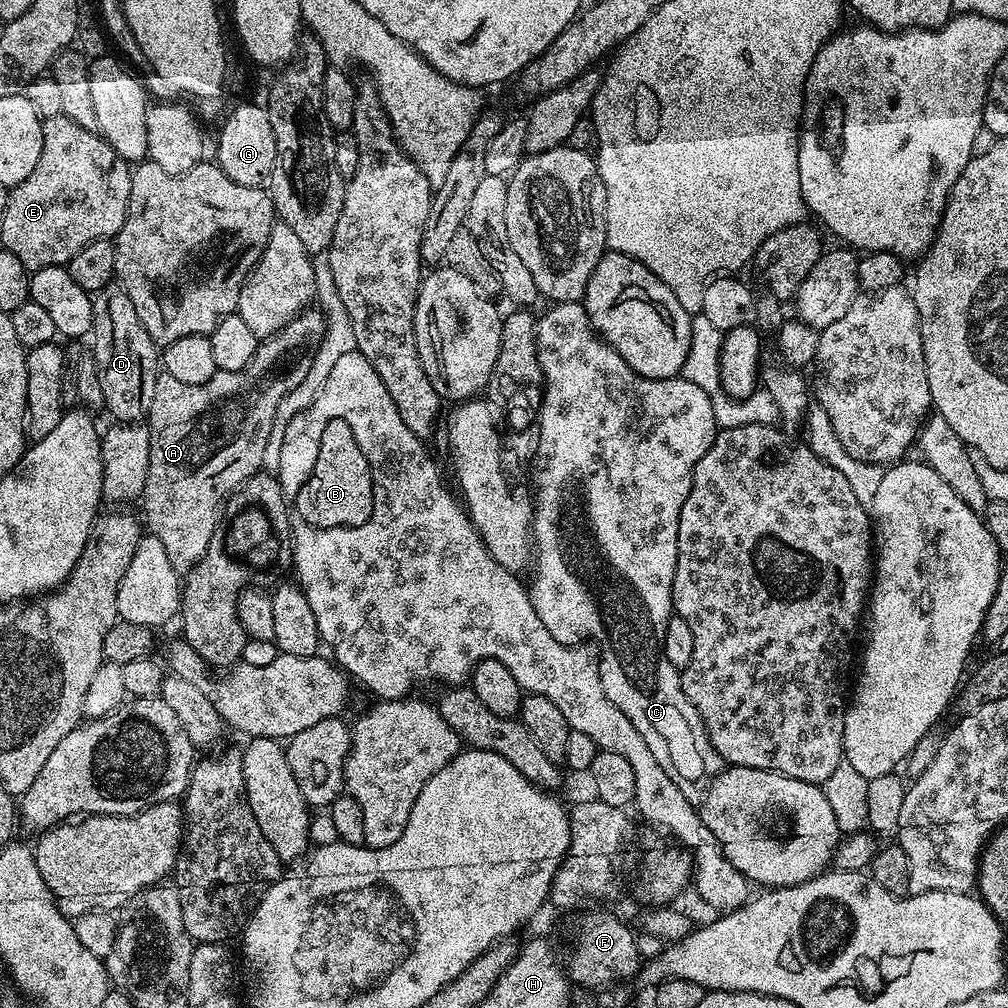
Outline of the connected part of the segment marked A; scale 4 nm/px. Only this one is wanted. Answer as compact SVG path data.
M319 307L305 308L282 330L257 343L254 358L245 368L237 372L217 370L205 384L186 386L186 382L178 382L178 378L157 375L154 398L146 417L150 434L150 470L146 470L142 520L147 531L166 546L166 554L170 554L170 562L178 574L187 574L204 557L210 542L216 539L222 524L220 503L224 499L225 503L264 468L266 442L270 442L278 406L282 398L286 398L286 394L290 394L290 390L294 390L294 386L298 386L298 382L306 376L306 370L310 368L324 337L325 323L325 313Z

